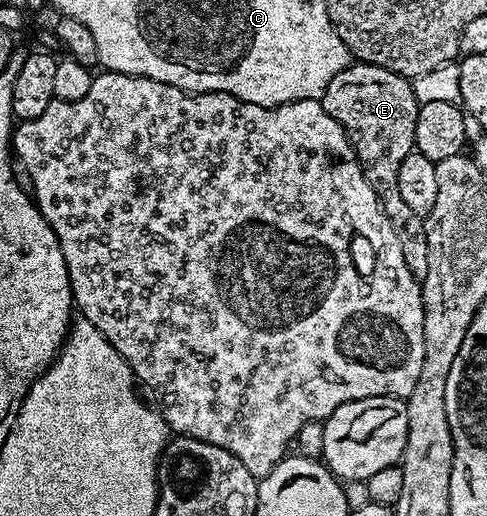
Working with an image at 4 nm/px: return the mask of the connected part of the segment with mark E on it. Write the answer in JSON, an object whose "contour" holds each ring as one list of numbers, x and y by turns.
{"contour":[[350,63,327,83,327,91,319,100,323,111,327,111,327,115,331,115,349,136,367,183,371,183,391,227,395,227,399,247,403,247,403,263,407,263,411,275,424,279,427,275,425,218,415,215,415,211,407,207,399,191,399,163,403,163,415,149,413,140,419,102,412,80,378,65]]}

